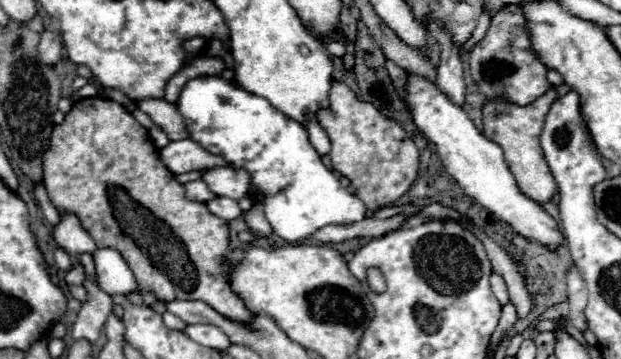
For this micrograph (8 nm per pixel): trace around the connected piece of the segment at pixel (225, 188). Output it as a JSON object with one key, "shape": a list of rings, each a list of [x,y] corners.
{"shape":[[[212,168],[202,178],[218,196],[240,200],[250,190],[250,172],[234,172],[234,168]]]}

